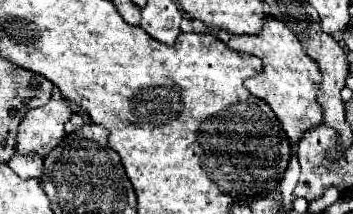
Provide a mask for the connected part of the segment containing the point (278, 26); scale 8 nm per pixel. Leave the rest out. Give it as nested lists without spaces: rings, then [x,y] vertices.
[[[267,16],[265,20],[265,26],[261,30],[259,36],[235,36],[235,34],[229,34],[229,32],[219,32],[219,38],[225,40],[233,50],[237,52],[249,52],[249,54],[255,54],[263,60],[263,74],[255,76],[255,78],[249,78],[245,82],[247,90],[257,96],[257,98],[263,98],[265,102],[269,102],[269,106],[273,108],[273,112],[277,114],[277,118],[281,120],[287,136],[289,136],[289,142],[291,142],[291,148],[293,148],[293,158],[289,162],[289,174],[287,174],[287,180],[289,180],[289,188],[287,192],[295,186],[291,176],[295,176],[299,172],[299,156],[297,156],[297,144],[301,140],[301,136],[323,122],[323,110],[321,106],[317,104],[315,100],[315,92],[321,84],[321,72],[319,72],[319,66],[317,62],[305,52],[303,44],[299,42],[299,38],[279,20]]]

